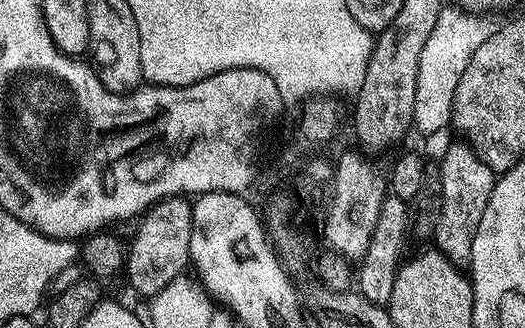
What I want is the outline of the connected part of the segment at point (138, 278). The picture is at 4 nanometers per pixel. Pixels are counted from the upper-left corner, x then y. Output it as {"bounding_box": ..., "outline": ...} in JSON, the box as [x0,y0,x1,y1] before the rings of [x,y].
{"bounding_box":[126,197,192,297],"outline":[[[184,197],[163,199],[147,210],[139,220],[140,228],[128,247],[126,276],[128,283],[140,295],[153,297],[162,292],[175,278],[190,267],[190,237],[192,236],[192,203]]]}

